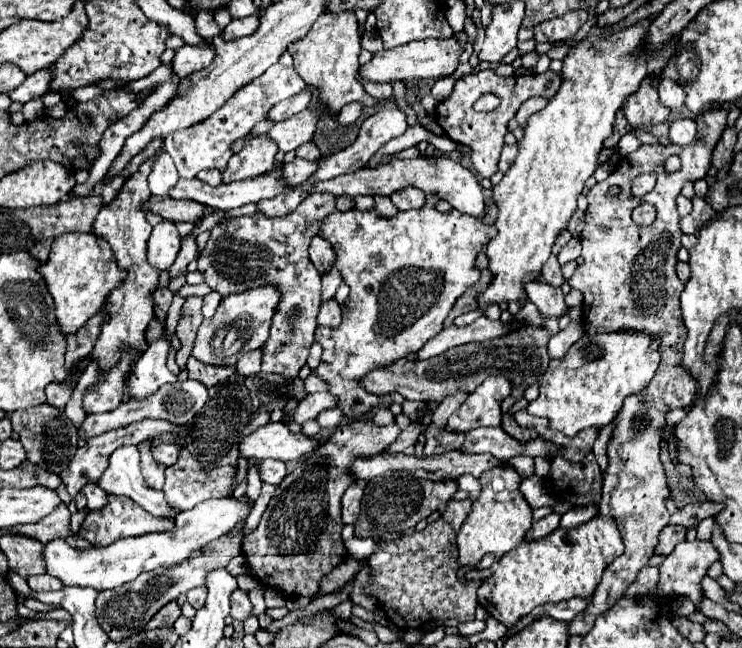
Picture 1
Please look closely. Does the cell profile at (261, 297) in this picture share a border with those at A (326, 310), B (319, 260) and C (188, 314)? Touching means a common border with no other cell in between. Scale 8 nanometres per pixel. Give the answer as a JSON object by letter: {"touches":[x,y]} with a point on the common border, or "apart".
{"A":"apart","B":"apart","C":{"touches":[196,336]}}

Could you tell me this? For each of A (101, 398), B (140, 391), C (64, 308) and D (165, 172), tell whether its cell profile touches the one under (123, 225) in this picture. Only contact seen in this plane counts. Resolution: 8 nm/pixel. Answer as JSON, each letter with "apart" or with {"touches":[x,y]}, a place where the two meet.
{"A":{"touches":[119,360]},"B":{"touches":[145,349]},"C":{"touches":[116,263]},"D":{"touches":[148,176]}}

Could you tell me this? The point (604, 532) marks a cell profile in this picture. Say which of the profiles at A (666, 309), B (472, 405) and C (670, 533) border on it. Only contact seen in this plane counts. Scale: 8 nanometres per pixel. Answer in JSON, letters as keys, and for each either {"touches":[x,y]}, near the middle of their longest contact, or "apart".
{"A":{"touches":[615,557]},"B":"apart","C":"apart"}

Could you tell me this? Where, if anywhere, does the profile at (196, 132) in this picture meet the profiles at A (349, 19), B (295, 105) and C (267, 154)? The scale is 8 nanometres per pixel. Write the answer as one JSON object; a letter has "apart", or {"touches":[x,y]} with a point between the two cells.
{"A":{"touches":[299,75]},"B":{"touches":[284,100]},"C":{"touches":[227,161]}}

